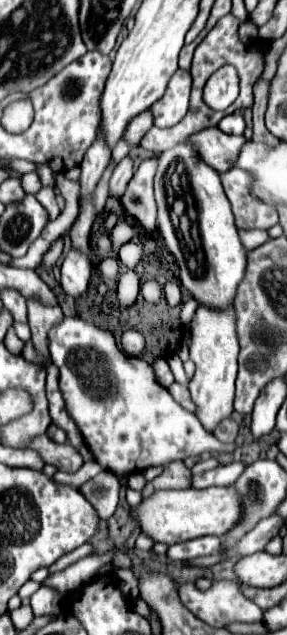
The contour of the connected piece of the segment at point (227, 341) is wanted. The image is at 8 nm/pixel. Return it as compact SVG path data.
M200 306L192 320L192 346L190 358L196 364L196 374L188 384L192 402L196 404L196 418L202 422L206 432L214 434L218 424L234 412L236 374L238 374L238 338L236 338L234 310L206 310Z

